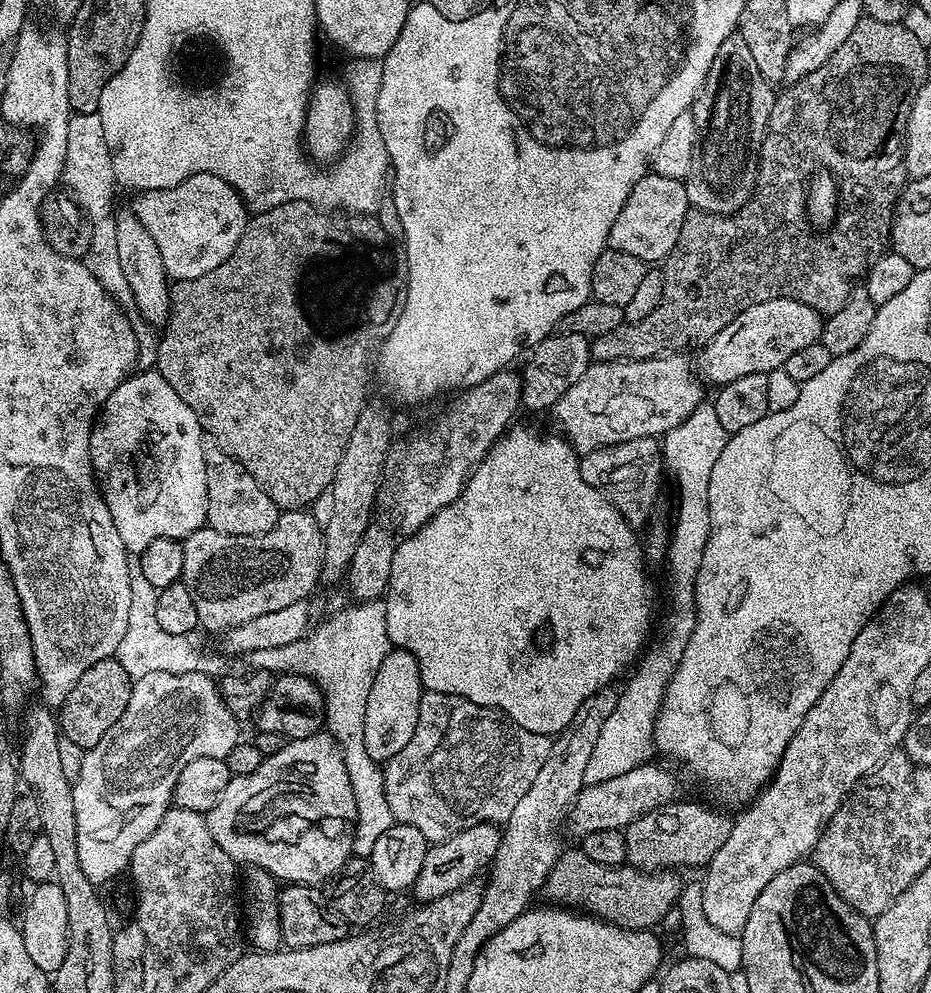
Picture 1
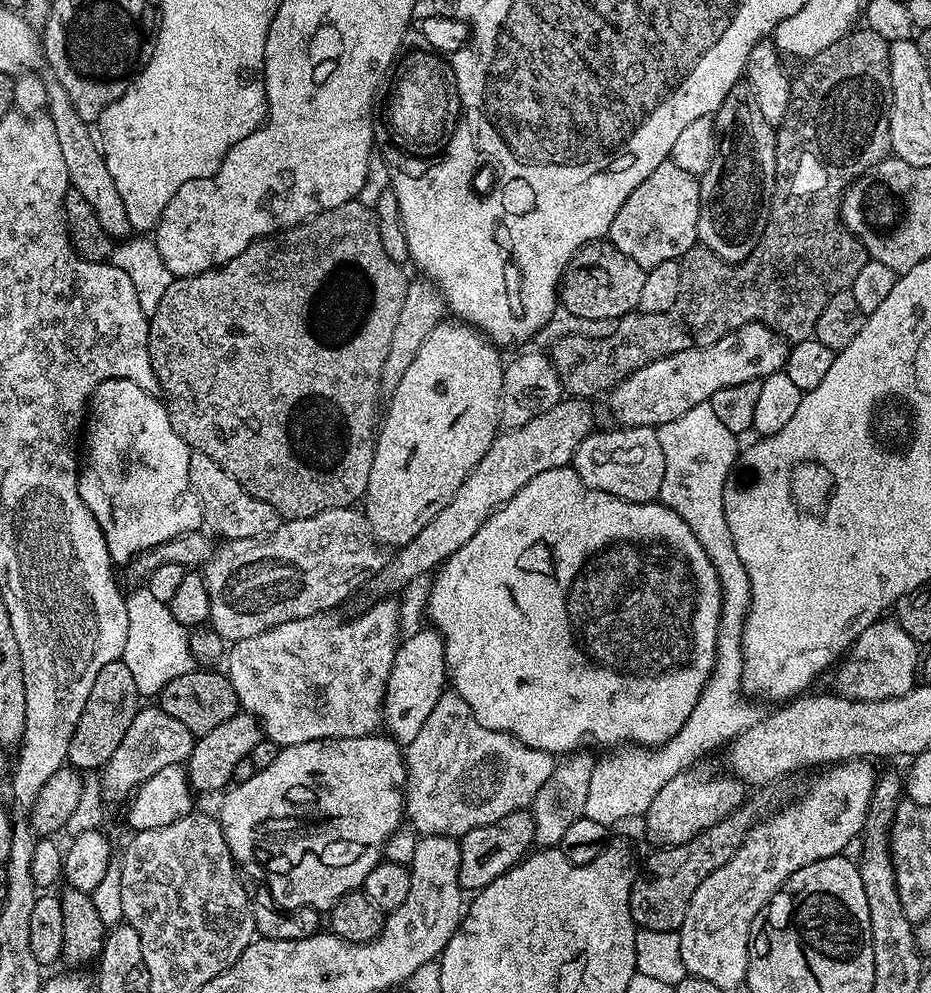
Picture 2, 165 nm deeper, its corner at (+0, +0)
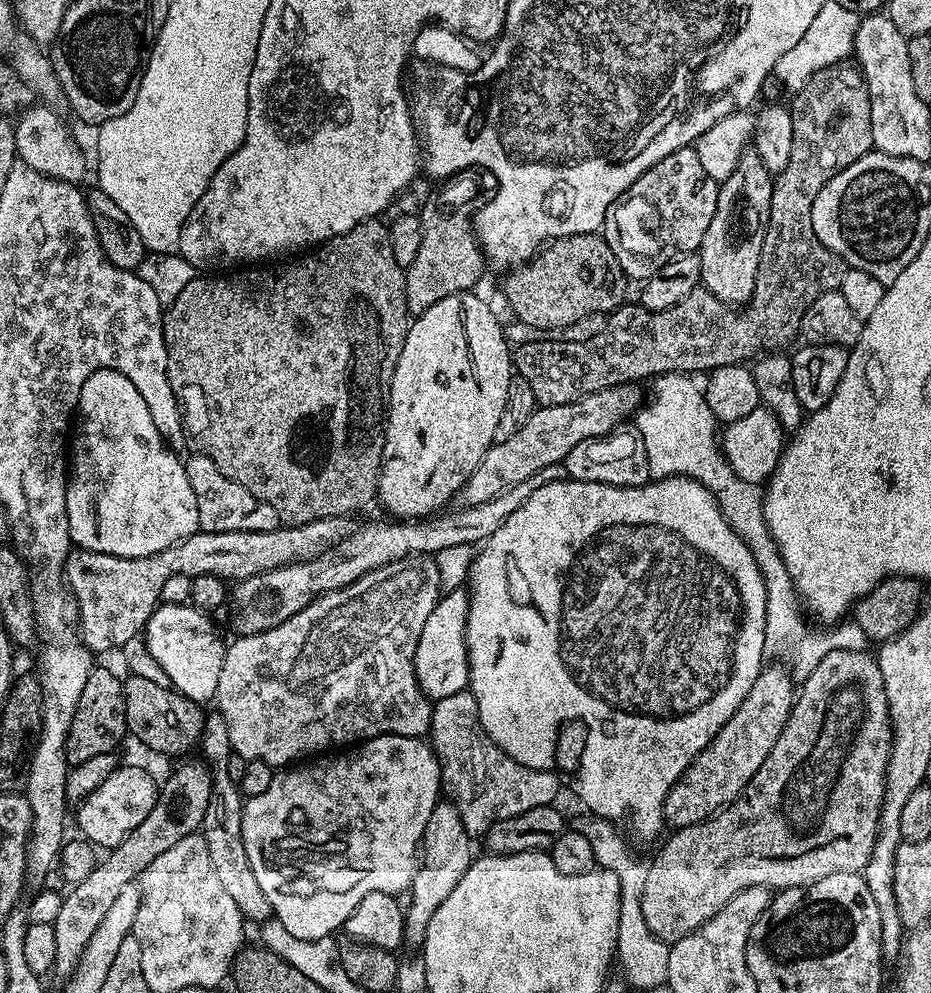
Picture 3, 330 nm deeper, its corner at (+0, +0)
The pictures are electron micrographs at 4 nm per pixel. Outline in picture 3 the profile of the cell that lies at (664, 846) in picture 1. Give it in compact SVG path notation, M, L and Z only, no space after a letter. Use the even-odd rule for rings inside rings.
M765 667L758 674L750 694L734 710L734 714L718 730L718 734L692 760L692 765L680 775L680 780L664 799L664 822L669 829L685 828L715 816L732 803L758 774L762 762L774 750L778 734L786 726L794 703L794 680L787 667Z

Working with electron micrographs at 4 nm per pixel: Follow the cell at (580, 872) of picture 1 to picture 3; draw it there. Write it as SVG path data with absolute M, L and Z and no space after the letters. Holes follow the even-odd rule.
M831 648L810 670L810 674L799 685L798 695L795 697L792 712L788 716L786 726L782 734L778 734L778 742L774 742L774 750L762 762L758 774L744 788L743 792L732 803L721 808L715 816L709 816L707 820L691 824L685 828L677 828L671 833L672 837L660 848L660 853L648 864L646 874L646 886L642 889L642 915L646 918L646 926L660 940L664 940L669 946L677 944L686 934L698 930L734 894L738 894L747 888L762 888L767 886L772 890L785 888L801 888L807 884L818 882L818 878L826 878L826 874L838 874L839 872L860 872L870 858L870 850L874 848L876 835L878 834L878 822L880 821L880 807L884 797L884 779L886 778L886 766L892 749L892 723L886 706L886 686L882 682L882 670L878 666L875 655L870 651L859 652L856 648Z

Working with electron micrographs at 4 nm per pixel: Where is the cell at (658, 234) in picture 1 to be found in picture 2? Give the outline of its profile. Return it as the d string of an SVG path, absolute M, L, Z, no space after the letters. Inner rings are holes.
M669 158L634 190L634 194L630 194L630 198L626 198L626 202L622 202L622 210L614 214L607 239L647 270L662 262L679 260L691 248L697 247L699 213L699 179L674 166Z

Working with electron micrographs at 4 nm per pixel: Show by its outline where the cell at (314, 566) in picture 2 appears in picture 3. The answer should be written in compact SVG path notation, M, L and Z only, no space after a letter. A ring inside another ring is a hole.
M563 464L546 466L542 470L538 470L538 474L534 474L531 478L526 478L517 484L509 484L506 490L502 490L502 494L498 494L498 498L490 498L490 502L482 502L478 506L470 506L469 508L460 506L457 507L457 512L446 510L441 514L434 514L429 518L421 519L419 522L364 524L361 528L353 527L340 543L334 545L333 548L329 548L327 552L322 553L320 556L314 557L312 560L303 560L297 564L287 564L281 568L266 570L262 574L239 581L230 592L231 603L233 605L236 603L240 607L236 612L237 629L235 631L239 635L249 636L250 634L258 634L259 632L270 630L274 626L286 622L286 618L294 618L294 614L298 614L298 610L302 610L310 602L318 599L318 597L325 596L328 592L333 592L339 588L344 588L347 584L354 583L358 578L370 574L370 570L378 570L378 566L386 566L398 558L435 554L446 550L450 546L479 545L481 542L491 538L494 530L498 530L498 526L502 526L502 522L506 522L506 518L510 518L510 514L514 514L514 510L518 510L518 506L522 506L522 502L526 502L526 498L530 498L530 494L534 494L534 490L539 490L541 486L546 486L555 480L567 479L569 479L569 474L564 469Z

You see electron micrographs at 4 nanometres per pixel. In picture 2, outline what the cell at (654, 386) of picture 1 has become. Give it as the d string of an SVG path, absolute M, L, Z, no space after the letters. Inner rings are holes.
M564 398L553 408L546 410L546 414L538 414L538 418L530 418L530 422L526 422L526 426L501 431L490 446L490 450L486 450L486 454L482 454L482 462L478 462L478 466L474 466L474 470L470 470L466 482L462 482L462 486L458 486L458 494L454 494L454 498L450 498L450 506L438 510L438 515L430 518L430 523L413 540L406 542L401 548L395 549L393 556L396 557L393 560L391 557L382 570L378 570L372 575L366 585L367 591L372 591L373 597L376 598L388 598L393 594L403 593L404 587L410 582L414 582L414 578L418 578L418 574L435 573L436 569L445 564L455 552L462 550L462 546L466 546L466 542L470 542L470 538L474 538L474 534L478 534L478 530L496 513L497 508L502 507L510 498L514 498L514 494L518 494L518 490L522 490L522 486L526 486L526 482L530 482L530 478L538 478L538 474L542 474L546 470L569 467L580 443L594 430L592 408L588 404L591 403L584 398Z

